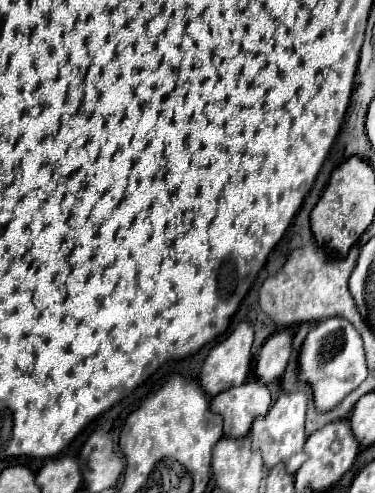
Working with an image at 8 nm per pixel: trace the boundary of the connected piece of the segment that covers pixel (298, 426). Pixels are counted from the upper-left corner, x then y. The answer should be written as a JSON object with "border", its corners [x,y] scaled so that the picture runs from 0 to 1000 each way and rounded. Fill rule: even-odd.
{"border":[[[784,793],[784,797],[752,797],[741,813],[720,826],[715,842],[704,850],[683,850],[672,862],[672,911],[693,915],[699,935],[709,951],[725,951],[741,939],[763,943],[768,959],[789,959],[800,943],[816,935],[811,919],[811,899],[816,899],[816,878],[811,878],[811,846],[816,846],[816,822],[821,805],[811,793]]]}

